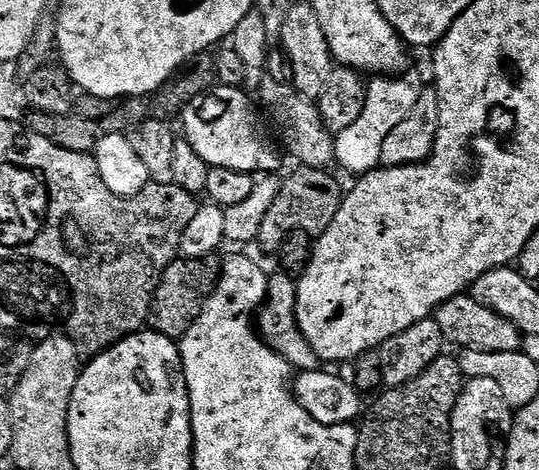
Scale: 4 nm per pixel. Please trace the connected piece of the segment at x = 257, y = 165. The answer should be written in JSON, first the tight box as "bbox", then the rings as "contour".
{"bbox":[181,84,280,174],"contour":[[[220,84],[194,97],[181,115],[183,136],[210,167],[233,168],[246,174],[278,171],[280,151],[275,151],[270,140],[263,135],[247,97],[248,93],[240,87]]]}

